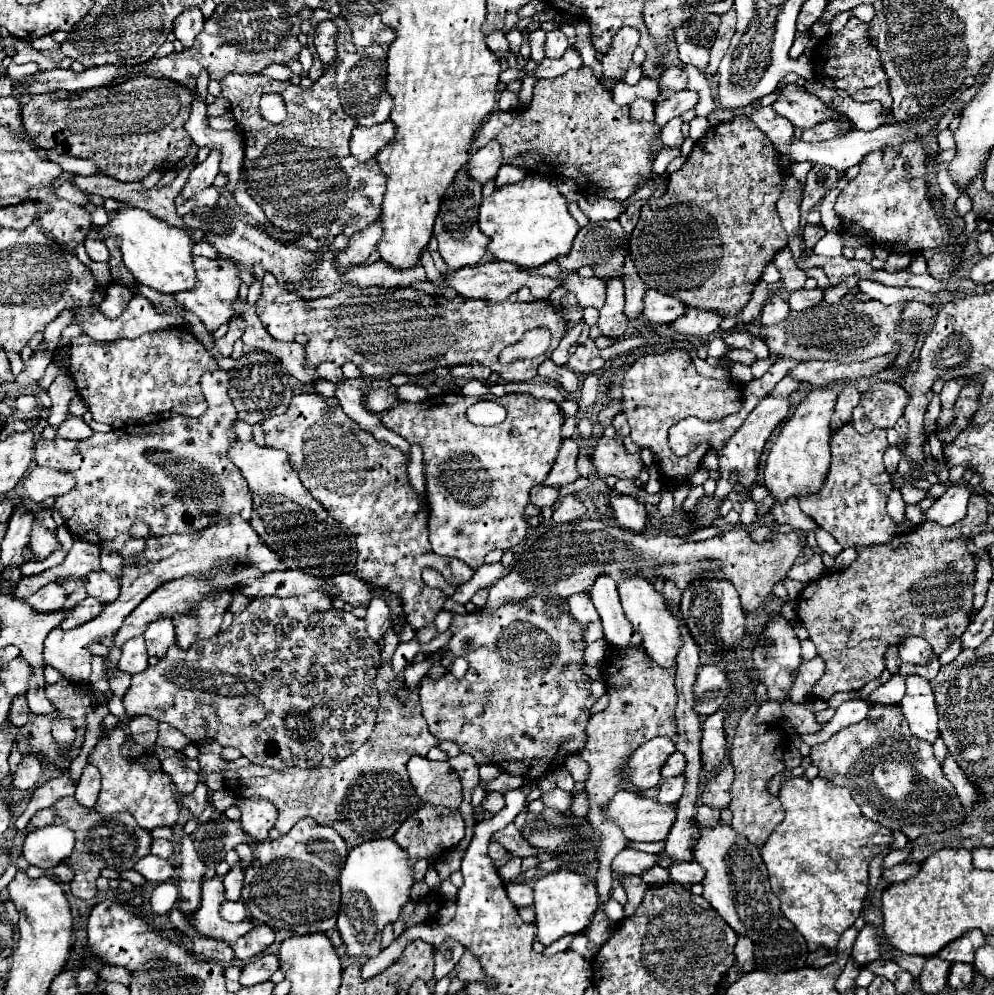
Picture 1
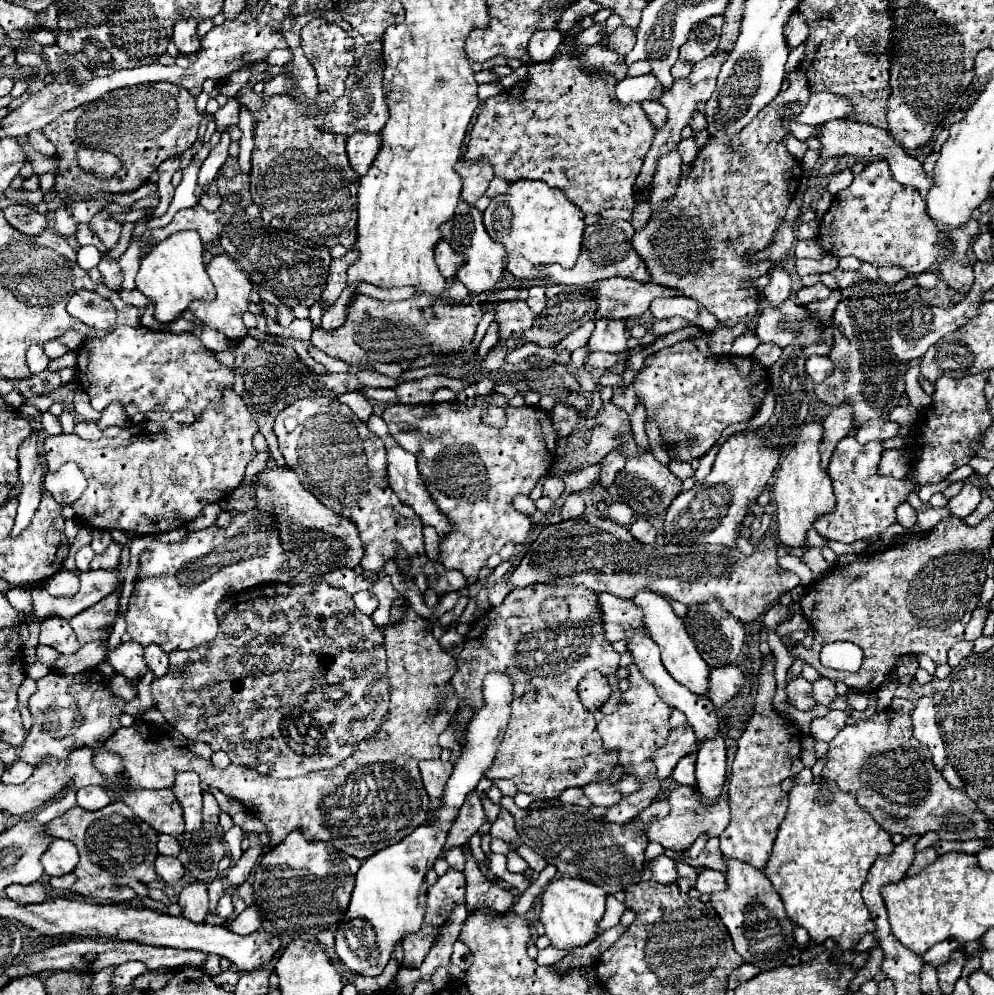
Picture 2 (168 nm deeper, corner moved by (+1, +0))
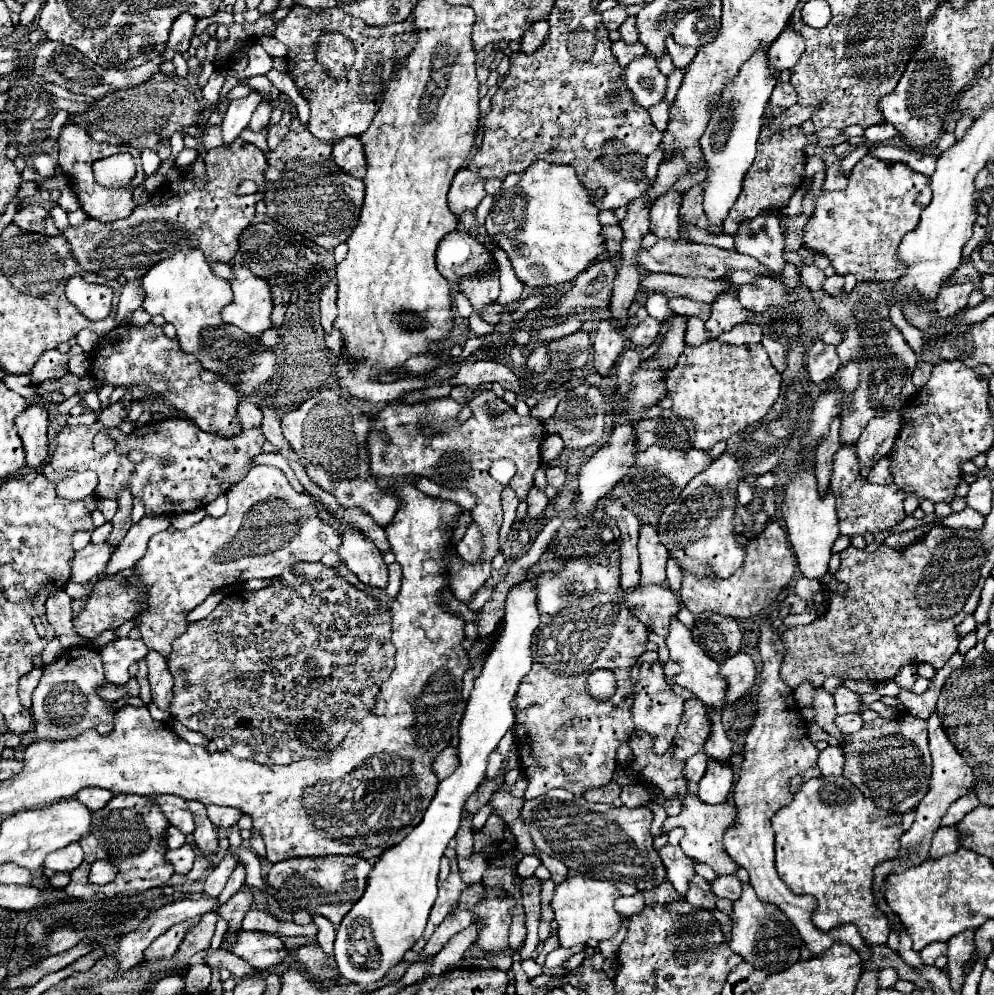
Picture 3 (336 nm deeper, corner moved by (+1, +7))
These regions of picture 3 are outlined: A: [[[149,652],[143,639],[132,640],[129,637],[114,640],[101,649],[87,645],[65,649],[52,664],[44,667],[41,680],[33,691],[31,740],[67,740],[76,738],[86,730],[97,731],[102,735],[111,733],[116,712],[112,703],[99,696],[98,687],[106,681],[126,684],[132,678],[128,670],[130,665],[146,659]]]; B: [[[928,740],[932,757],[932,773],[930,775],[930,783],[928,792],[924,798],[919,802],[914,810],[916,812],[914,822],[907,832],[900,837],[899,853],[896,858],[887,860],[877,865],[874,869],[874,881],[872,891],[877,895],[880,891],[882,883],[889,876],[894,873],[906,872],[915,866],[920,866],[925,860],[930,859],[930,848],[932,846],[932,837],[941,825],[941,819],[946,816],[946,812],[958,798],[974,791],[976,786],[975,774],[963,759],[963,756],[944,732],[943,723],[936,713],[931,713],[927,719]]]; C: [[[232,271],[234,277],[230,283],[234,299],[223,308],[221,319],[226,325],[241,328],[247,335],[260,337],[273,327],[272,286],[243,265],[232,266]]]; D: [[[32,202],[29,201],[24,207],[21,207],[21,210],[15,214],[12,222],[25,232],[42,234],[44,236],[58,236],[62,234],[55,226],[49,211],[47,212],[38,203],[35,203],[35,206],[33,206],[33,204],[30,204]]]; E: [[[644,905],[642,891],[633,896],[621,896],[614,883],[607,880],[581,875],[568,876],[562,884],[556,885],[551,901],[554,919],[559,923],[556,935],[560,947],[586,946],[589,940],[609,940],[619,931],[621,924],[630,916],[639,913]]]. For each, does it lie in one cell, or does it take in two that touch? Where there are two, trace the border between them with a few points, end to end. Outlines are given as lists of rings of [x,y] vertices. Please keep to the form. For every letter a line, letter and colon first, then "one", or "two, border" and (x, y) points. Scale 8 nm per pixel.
A: two, border (100, 649), (99, 655), (106, 680)
B: one
C: one
D: one
E: two, border (620, 895), (614, 901), (613, 906), (625, 919)

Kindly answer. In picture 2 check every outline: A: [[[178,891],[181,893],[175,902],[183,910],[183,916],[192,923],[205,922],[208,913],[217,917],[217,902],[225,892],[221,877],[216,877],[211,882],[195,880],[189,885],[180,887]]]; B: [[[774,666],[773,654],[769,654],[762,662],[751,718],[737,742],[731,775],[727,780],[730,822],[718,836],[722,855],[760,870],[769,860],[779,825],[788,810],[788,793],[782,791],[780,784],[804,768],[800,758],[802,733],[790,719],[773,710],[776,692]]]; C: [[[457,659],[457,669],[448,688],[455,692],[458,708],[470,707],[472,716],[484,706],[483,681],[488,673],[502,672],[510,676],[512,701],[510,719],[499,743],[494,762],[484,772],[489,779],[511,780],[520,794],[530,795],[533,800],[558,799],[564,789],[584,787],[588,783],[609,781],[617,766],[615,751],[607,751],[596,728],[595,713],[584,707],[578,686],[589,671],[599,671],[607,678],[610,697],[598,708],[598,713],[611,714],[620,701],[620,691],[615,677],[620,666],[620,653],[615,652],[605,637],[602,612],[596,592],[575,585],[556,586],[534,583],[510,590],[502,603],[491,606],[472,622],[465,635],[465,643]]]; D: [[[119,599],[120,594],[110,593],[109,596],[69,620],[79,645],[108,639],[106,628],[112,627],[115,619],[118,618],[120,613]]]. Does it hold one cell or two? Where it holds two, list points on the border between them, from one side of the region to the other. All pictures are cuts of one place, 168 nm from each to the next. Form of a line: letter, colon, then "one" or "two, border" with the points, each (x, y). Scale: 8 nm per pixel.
A: two, border (208, 882), (207, 897), (208, 912)
B: one
C: one
D: one

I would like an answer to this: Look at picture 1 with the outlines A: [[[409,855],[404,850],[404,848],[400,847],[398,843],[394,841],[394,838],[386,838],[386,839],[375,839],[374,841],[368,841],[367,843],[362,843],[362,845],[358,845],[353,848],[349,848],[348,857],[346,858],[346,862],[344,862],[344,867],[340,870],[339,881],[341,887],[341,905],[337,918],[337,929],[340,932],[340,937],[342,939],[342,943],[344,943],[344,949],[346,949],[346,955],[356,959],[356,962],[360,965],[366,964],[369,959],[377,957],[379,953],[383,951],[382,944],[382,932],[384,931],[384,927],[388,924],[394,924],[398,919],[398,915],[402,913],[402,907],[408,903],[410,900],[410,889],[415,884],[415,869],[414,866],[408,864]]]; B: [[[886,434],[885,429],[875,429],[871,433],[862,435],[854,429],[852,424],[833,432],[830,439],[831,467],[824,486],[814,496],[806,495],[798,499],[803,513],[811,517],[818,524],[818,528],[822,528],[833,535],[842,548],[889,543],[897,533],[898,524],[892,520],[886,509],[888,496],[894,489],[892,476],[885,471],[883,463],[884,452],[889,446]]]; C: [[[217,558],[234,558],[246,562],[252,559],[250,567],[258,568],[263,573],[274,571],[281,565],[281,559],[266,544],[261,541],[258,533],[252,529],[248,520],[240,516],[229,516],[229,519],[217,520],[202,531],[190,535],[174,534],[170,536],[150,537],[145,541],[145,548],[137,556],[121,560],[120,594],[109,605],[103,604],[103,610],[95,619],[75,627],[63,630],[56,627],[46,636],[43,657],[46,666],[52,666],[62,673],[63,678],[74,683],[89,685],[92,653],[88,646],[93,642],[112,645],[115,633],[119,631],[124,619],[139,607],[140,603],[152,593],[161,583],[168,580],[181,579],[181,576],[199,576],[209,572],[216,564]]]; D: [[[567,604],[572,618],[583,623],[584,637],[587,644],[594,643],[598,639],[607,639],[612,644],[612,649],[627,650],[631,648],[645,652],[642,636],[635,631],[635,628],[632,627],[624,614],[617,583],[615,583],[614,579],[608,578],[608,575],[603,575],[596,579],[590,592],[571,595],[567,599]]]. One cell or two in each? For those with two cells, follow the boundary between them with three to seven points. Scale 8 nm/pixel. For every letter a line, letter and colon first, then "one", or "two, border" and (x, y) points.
A: one
B: one
C: one
D: two, border (590, 592), (593, 606), (601, 619), (605, 638)

